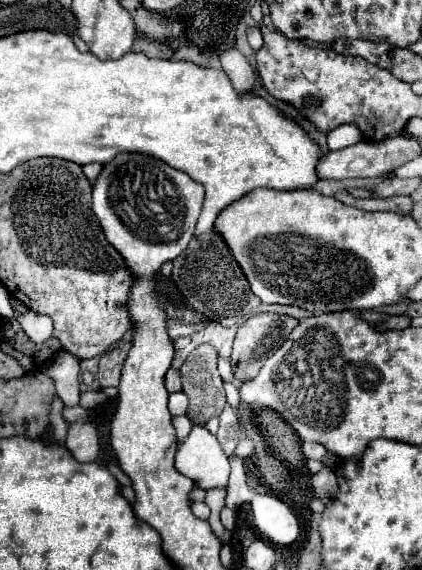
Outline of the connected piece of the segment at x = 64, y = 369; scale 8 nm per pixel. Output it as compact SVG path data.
M64 352L60 356L54 356L44 368L44 374L54 378L56 382L56 394L62 398L64 406L78 406L80 404L80 362L70 352Z

